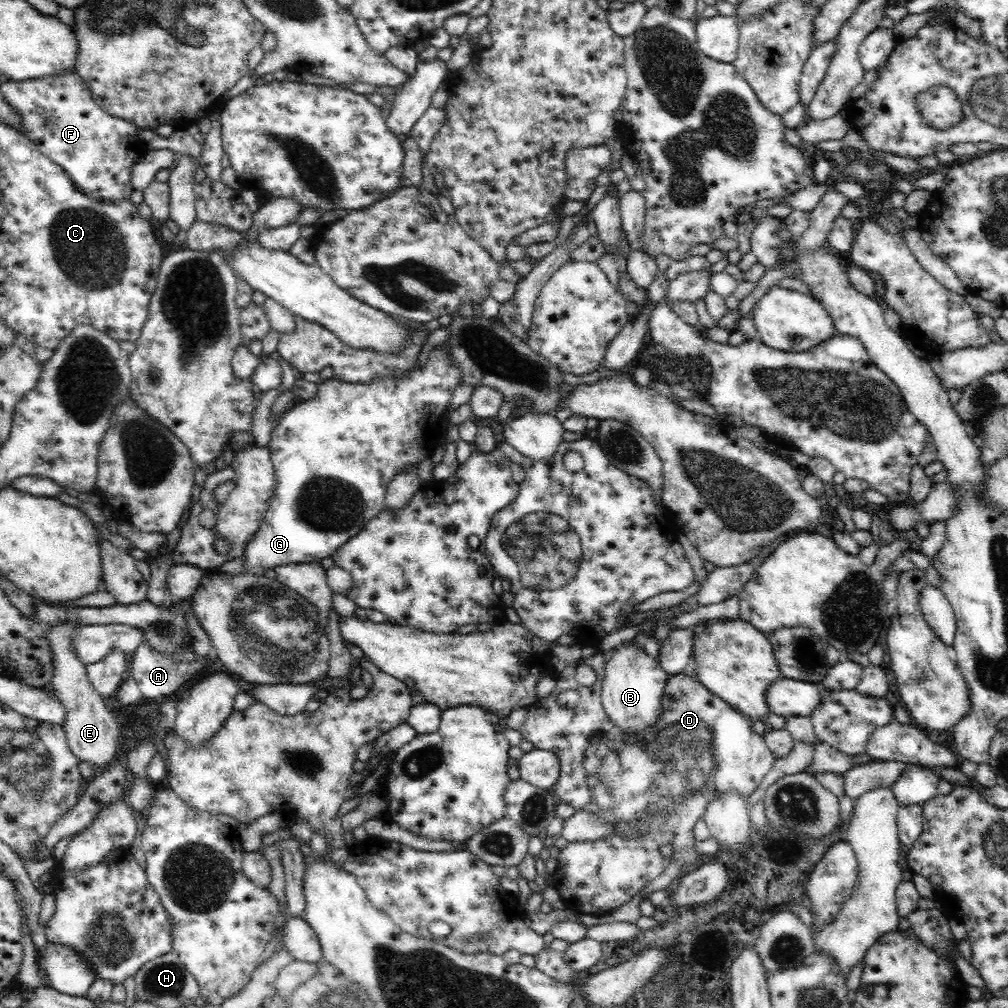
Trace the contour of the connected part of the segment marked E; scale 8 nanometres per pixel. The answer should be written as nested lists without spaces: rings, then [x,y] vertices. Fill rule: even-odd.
[[[58,622],[56,626],[45,627],[44,631],[46,631],[46,637],[48,637],[50,647],[54,651],[54,661],[56,661],[56,664],[54,664],[56,665],[56,673],[50,684],[52,684],[54,696],[60,700],[62,705],[64,705],[64,709],[66,709],[66,722],[64,722],[63,730],[65,731],[71,753],[79,763],[86,762],[86,764],[90,764],[92,770],[97,774],[104,771],[115,758],[116,750],[118,750],[120,729],[118,729],[115,718],[106,709],[102,696],[96,694],[95,689],[88,683],[85,665],[73,655],[71,648],[69,648],[69,636],[73,628],[78,625],[82,624],[77,624],[77,622]]]

